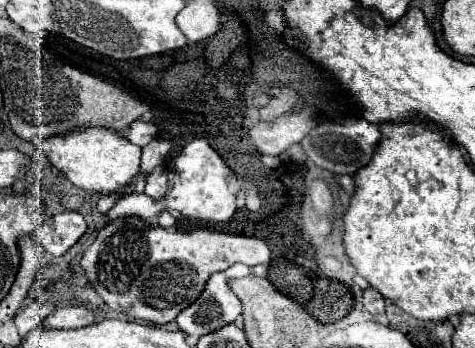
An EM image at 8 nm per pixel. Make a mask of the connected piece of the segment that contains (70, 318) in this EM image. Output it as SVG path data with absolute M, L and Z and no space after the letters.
M70 304L64 308L56 308L46 320L44 326L50 330L76 330L94 324L94 314L80 306L80 304Z

